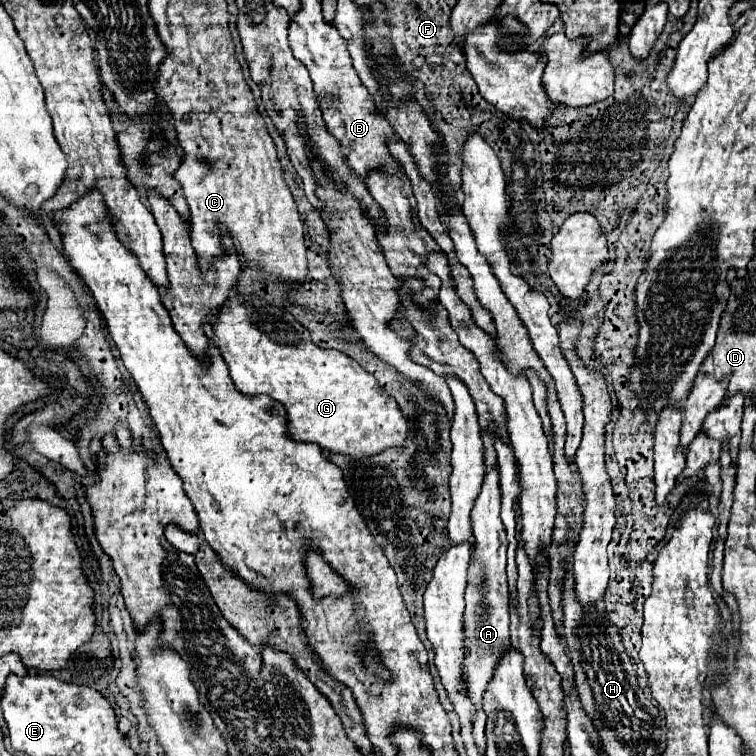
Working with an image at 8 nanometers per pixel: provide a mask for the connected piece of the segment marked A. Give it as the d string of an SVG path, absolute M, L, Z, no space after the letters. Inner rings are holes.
M493 466L485 472L481 492L473 504L471 528L475 536L475 548L469 562L467 590L465 590L465 686L469 686L469 698L477 704L477 718L473 724L473 738L477 750L485 752L485 722L487 714L483 710L483 692L493 678L497 662L509 650L509 590L505 576L505 554L507 554L507 536L503 522L499 518L501 510L501 490L499 490L499 470Z

